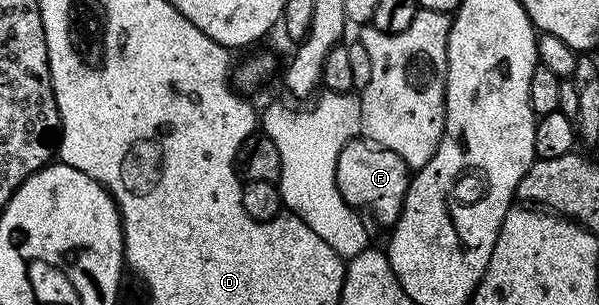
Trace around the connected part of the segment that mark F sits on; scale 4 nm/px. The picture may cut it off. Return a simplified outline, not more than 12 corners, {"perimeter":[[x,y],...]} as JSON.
{"perimeter":[[361,136],[339,152],[346,204],[399,220],[409,165]]}

